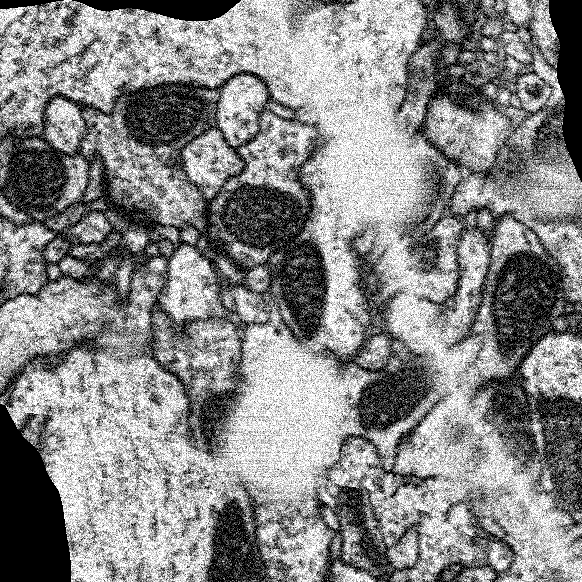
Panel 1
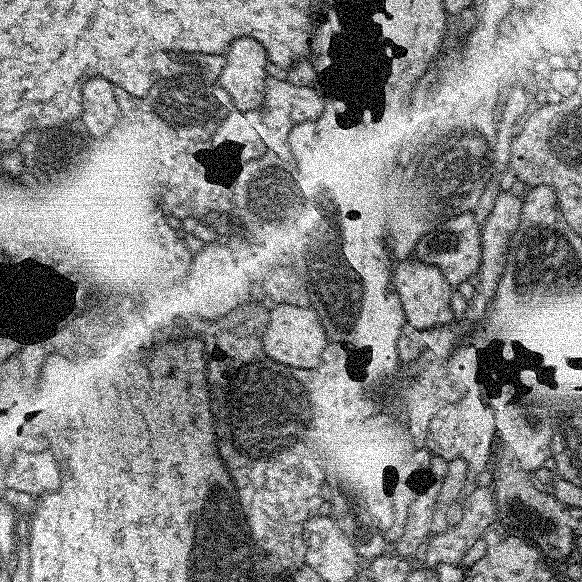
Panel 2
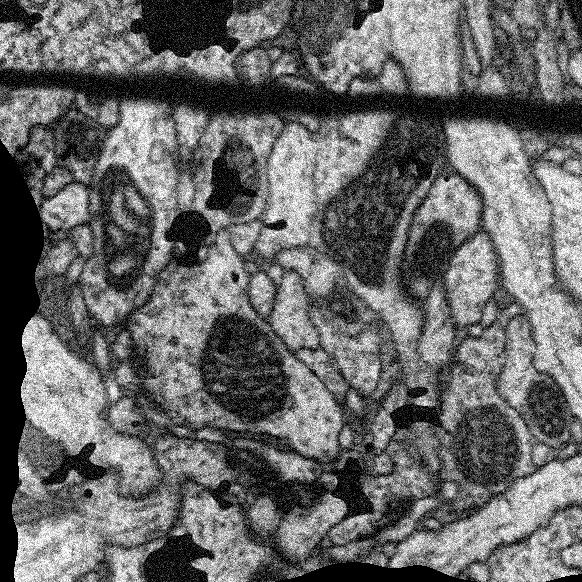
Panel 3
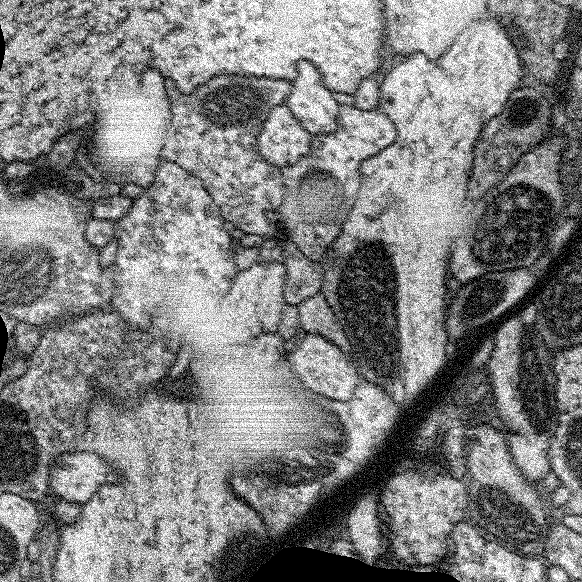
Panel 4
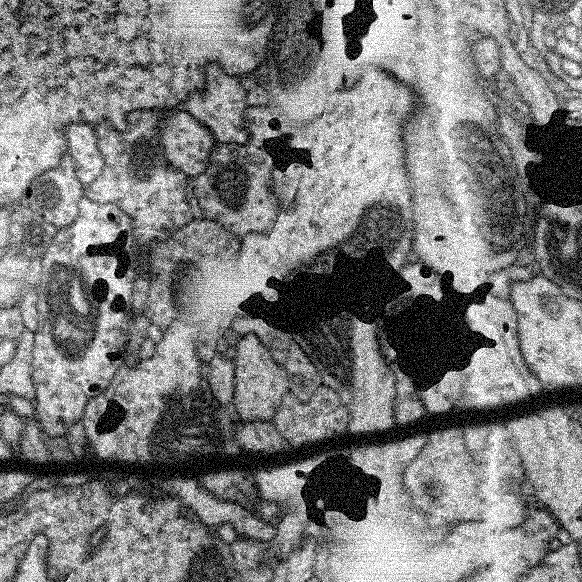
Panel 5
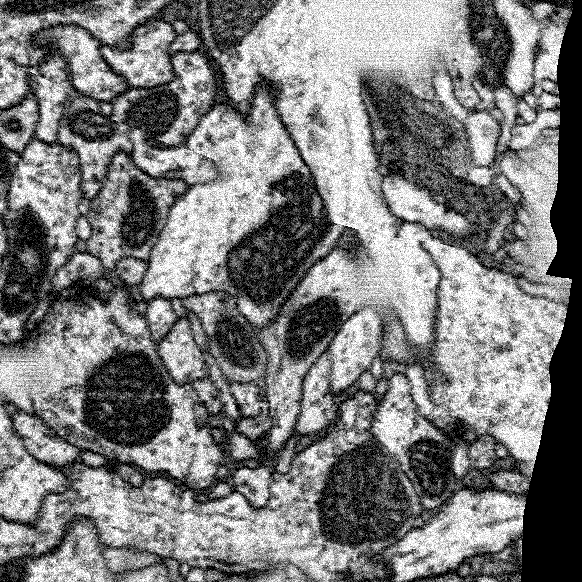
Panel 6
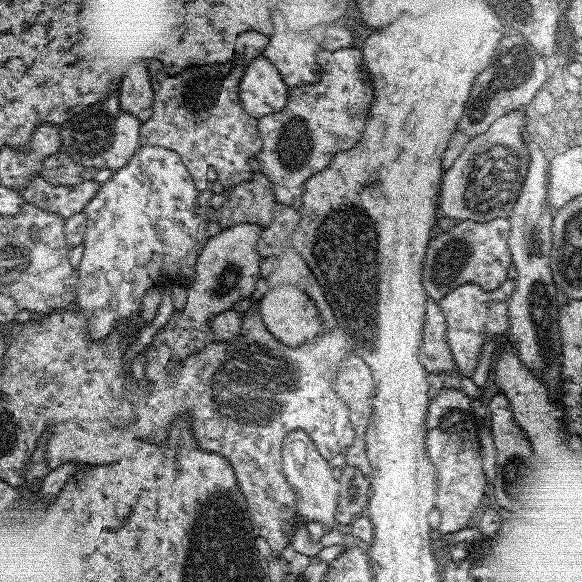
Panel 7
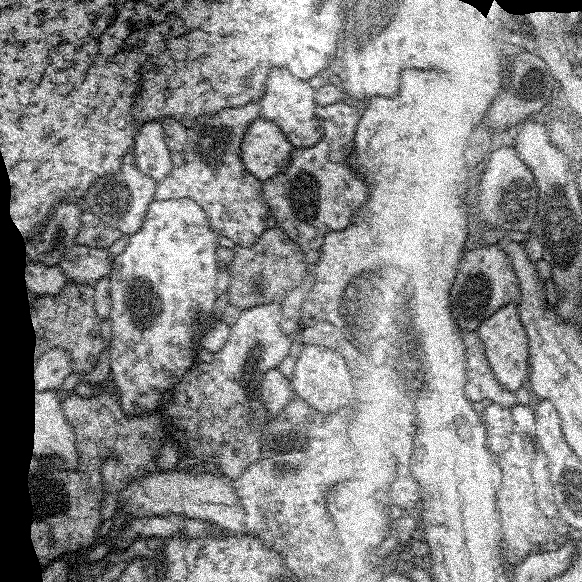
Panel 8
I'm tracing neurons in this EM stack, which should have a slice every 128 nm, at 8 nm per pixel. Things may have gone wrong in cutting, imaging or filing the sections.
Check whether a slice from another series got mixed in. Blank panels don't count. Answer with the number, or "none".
none

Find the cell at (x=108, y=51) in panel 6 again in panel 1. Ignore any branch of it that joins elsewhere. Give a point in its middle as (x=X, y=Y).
(x=243, y=97)

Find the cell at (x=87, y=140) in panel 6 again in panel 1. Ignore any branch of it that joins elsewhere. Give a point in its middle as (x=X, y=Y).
(x=140, y=144)

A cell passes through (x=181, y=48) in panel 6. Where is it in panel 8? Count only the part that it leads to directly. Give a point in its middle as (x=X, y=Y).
(x=327, y=95)

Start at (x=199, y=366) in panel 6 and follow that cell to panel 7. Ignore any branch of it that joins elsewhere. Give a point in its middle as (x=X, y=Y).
(x=290, y=316)

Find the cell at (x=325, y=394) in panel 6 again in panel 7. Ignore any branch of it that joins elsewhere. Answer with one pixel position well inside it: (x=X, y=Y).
(x=435, y=355)

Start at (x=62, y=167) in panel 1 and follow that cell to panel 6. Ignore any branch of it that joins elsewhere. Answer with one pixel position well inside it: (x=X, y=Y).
(x=14, y=127)

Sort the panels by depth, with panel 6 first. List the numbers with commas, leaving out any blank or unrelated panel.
6, 3, 5, 8, 7, 4, 2, 1

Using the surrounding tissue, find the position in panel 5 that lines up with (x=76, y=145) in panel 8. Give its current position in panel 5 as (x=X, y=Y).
(x=13, y=134)

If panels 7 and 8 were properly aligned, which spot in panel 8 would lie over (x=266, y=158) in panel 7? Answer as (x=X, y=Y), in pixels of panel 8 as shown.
(x=285, y=219)

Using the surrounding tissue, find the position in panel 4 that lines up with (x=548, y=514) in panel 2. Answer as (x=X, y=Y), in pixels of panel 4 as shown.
(x=527, y=517)

